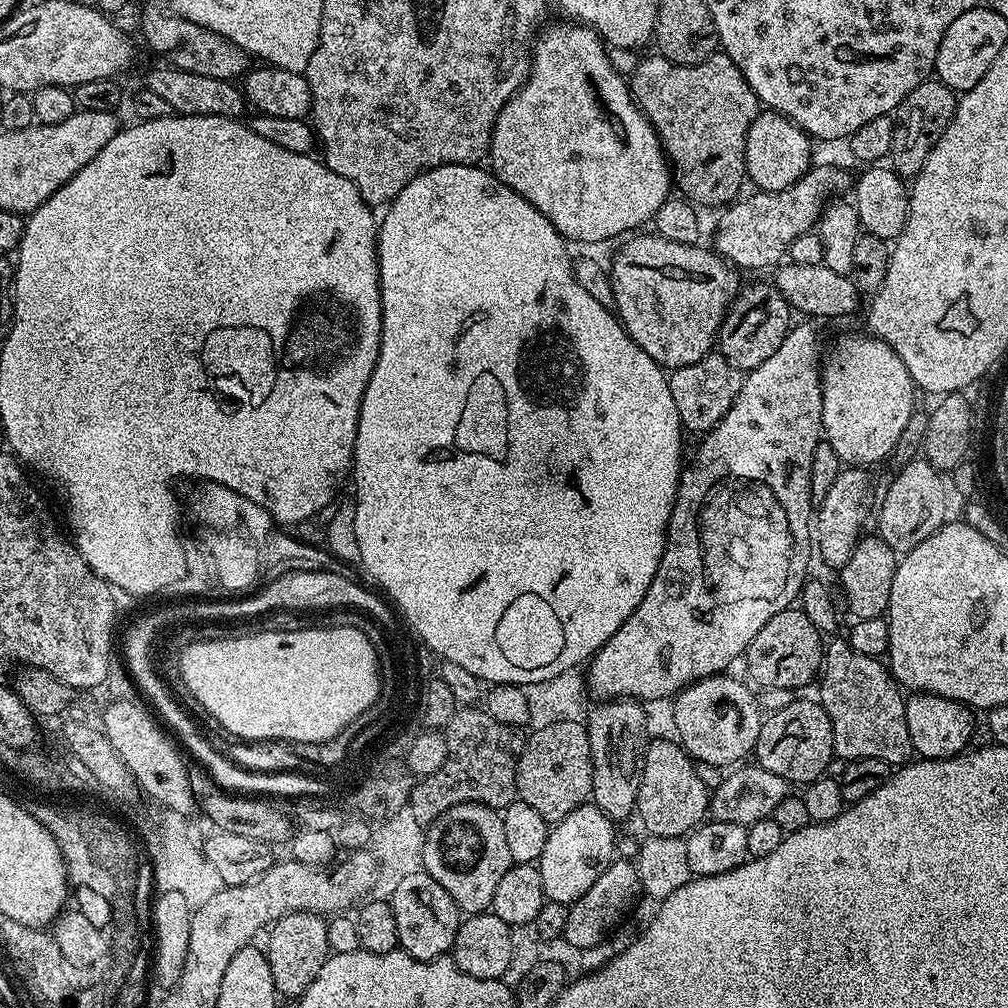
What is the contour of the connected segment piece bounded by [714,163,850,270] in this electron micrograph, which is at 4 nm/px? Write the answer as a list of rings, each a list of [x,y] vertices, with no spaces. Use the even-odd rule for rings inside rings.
[[[818,164],[809,167],[808,173],[786,190],[756,190],[753,191],[753,196],[745,195],[727,205],[719,213],[721,216],[716,224],[714,251],[740,270],[768,267],[771,269],[779,265],[785,259],[794,240],[813,231],[819,225],[822,205],[825,203],[824,196],[832,196],[835,192],[842,191],[847,184],[849,187],[850,176],[848,180],[842,169],[835,168],[832,164]]]

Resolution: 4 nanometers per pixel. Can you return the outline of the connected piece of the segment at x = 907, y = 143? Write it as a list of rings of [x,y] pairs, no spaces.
[[[929,78],[914,86],[910,94],[896,107],[894,119],[894,142],[890,153],[890,164],[897,176],[901,178],[914,178],[922,170],[930,150],[942,138],[946,126],[956,113],[958,103],[957,93],[951,92],[940,80]]]

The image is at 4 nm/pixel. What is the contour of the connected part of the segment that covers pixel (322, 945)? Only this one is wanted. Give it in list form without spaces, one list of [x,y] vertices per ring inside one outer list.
[[[291,912],[271,925],[267,933],[266,955],[270,962],[270,974],[274,974],[274,986],[281,997],[298,998],[310,982],[318,978],[318,970],[322,970],[330,955],[327,926],[328,920],[314,912]]]

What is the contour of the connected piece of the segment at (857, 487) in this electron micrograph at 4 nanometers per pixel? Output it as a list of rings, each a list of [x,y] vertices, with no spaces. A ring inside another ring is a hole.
[[[862,468],[841,469],[838,478],[830,486],[826,498],[817,505],[814,516],[814,544],[817,555],[833,570],[844,568],[856,545],[859,544],[863,526],[870,518],[875,500],[874,486],[871,478]],[[872,506],[872,509],[870,510]],[[869,514],[869,516],[868,516]]]

